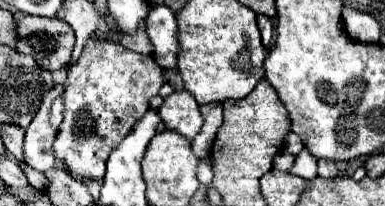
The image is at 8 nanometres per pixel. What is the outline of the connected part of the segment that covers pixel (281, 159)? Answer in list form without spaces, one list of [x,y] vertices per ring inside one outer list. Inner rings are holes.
[[[280,152],[280,154],[274,158],[272,168],[274,168],[274,170],[286,172],[286,170],[290,170],[290,168],[292,168],[292,164],[294,164],[294,156],[292,156],[292,154],[288,154],[288,152]]]

